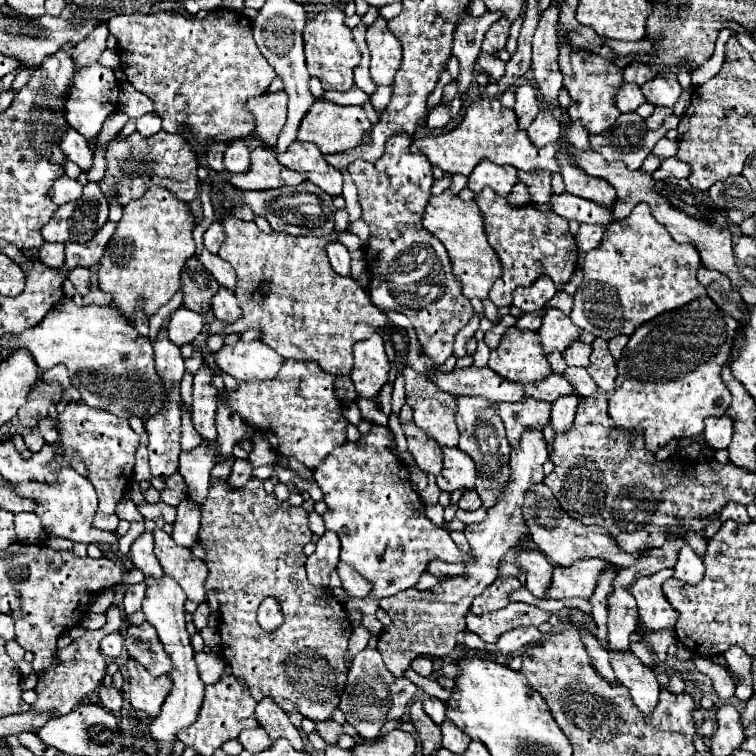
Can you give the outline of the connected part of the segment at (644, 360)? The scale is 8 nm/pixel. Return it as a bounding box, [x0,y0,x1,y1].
[609,297,739,455]

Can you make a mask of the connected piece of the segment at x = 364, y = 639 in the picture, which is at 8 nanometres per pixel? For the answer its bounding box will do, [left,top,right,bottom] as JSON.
[349,625,371,665]

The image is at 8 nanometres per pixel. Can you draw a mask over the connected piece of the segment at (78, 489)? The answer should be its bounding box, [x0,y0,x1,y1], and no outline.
[15,469,107,543]

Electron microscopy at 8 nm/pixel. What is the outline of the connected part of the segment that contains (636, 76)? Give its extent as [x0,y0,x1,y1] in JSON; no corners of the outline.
[623,63,655,85]

